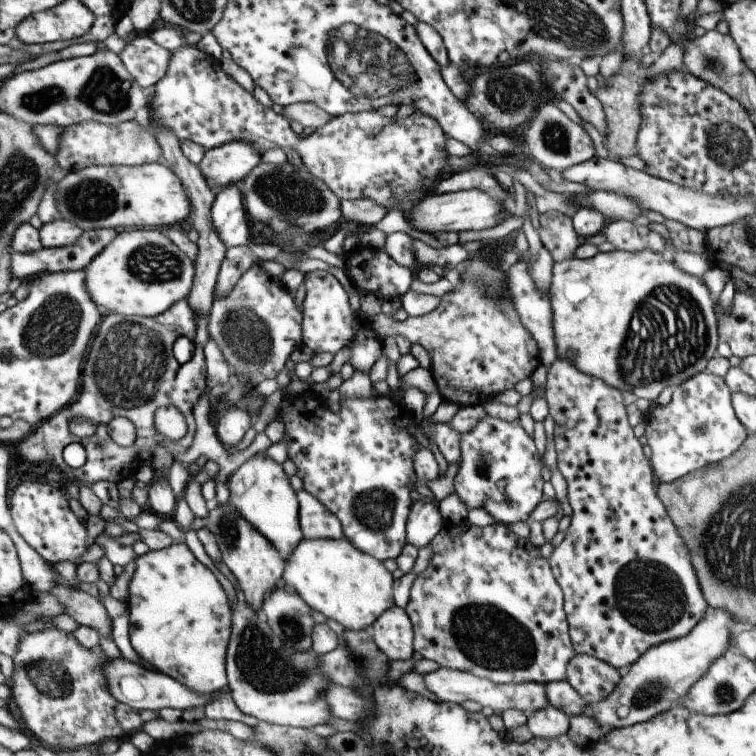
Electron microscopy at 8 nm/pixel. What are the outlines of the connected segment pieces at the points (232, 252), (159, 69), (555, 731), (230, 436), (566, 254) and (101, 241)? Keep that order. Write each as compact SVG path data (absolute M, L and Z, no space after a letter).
M234 246L228 248L222 261L220 272L216 281L216 296L228 296L240 276L246 272L251 265L256 263L257 257L249 246Z
M136 33L126 39L126 45L118 56L128 74L147 91L164 78L170 62L170 51L158 46L146 33Z
M548 706L532 711L527 718L527 725L536 738L558 738L567 734L569 718L554 706Z
M228 408L227 412L218 420L215 433L219 441L228 450L229 448L236 448L244 434L253 426L250 415L240 408Z
M550 210L539 216L539 222L538 234L542 246L550 252L553 262L575 258L576 250L583 239L574 230L571 217Z
M118 229L82 231L82 236L76 240L76 244L70 244L70 246L53 249L42 247L38 252L31 252L30 254L13 252L11 256L12 260L10 261L12 277L26 281L27 279L31 279L43 273L56 274L57 272L78 272L78 270L84 270L84 268L92 262L92 259L97 254L100 254L100 252L104 250L104 247L118 236L119 231Z

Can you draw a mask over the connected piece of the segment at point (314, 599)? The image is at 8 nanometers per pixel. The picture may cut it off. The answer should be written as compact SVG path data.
M346 538L302 539L285 563L282 582L294 586L300 598L326 618L333 618L344 629L360 631L370 627L398 602L392 596L392 573L383 561L358 550Z

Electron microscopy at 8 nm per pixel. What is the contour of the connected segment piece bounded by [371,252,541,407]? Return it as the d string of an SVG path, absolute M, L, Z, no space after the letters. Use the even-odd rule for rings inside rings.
M480 252L477 255L472 255L470 259L464 261L460 267L460 281L454 281L454 288L450 290L447 294L444 294L442 297L442 302L440 306L435 308L432 312L424 314L419 317L408 317L405 321L398 321L391 316L386 316L384 313L377 314L375 317L371 318L371 327L376 332L377 336L381 339L387 336L403 336L406 340L409 340L411 344L420 344L423 346L430 354L432 359L431 372L432 378L438 388L438 392L442 400L446 402L452 402L452 404L457 404L460 407L472 406L472 404L485 404L489 399L491 400L496 394L504 392L504 390L512 390L515 388L516 384L521 380L526 380L530 378L531 374L541 365L538 346L536 346L536 340L532 338L532 334L522 326L520 322L520 316L514 308L514 302L510 300L510 290L506 286L506 272L504 272L503 264L500 264L499 260L486 258L482 256Z

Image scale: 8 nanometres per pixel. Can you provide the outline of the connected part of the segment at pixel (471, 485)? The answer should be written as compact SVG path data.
M484 416L470 432L460 434L460 467L454 478L454 490L469 510L483 508L496 523L528 522L532 510L542 502L542 468L545 461L536 449L534 437L519 422L504 422L492 416Z

